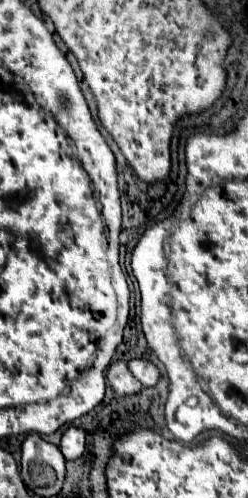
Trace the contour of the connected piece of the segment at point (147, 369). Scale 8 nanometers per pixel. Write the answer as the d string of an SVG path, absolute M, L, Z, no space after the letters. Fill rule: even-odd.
M133 358L129 362L129 370L133 372L133 376L143 384L143 386L155 386L159 380L159 368L151 362L151 360L143 360L143 358Z

